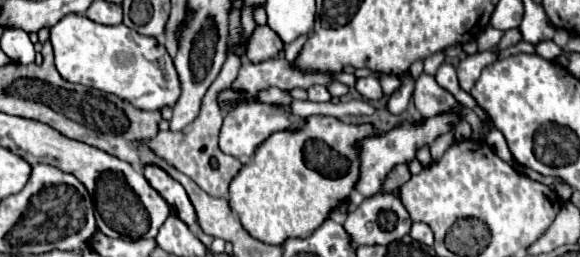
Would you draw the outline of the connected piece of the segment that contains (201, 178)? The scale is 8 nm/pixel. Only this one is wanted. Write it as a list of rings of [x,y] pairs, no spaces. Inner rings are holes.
[[[230,53],[230,57],[226,59],[222,71],[218,73],[214,83],[206,91],[206,95],[202,97],[198,117],[190,125],[186,125],[186,129],[182,129],[178,133],[160,131],[156,135],[156,139],[152,139],[148,143],[158,157],[168,161],[172,167],[182,171],[184,175],[188,175],[194,183],[198,183],[212,197],[228,197],[230,181],[234,179],[234,173],[238,173],[238,169],[242,169],[242,161],[238,161],[236,157],[230,157],[230,155],[226,155],[226,153],[222,153],[218,149],[218,129],[222,127],[222,117],[224,115],[222,115],[222,111],[218,107],[218,101],[216,101],[218,91],[234,83],[234,79],[238,77],[238,69],[240,69],[240,59]]]

